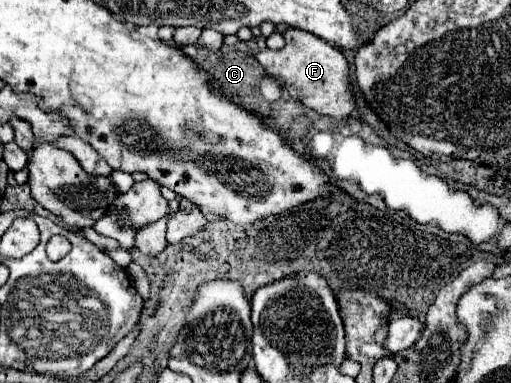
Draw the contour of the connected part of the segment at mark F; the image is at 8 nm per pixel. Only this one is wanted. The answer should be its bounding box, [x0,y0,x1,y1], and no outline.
[255,29,355,119]

